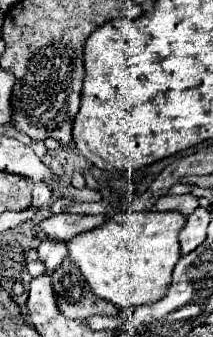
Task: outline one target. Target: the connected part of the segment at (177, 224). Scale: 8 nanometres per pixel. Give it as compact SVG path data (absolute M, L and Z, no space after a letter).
M176 211L156 213L118 213L102 227L80 233L68 243L70 261L76 263L90 283L92 291L124 309L158 301L172 283L172 269L180 259L178 233L186 225L186 217Z

